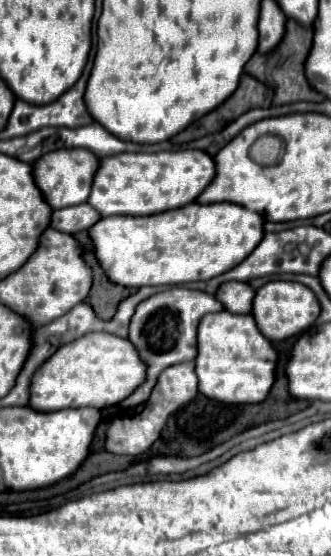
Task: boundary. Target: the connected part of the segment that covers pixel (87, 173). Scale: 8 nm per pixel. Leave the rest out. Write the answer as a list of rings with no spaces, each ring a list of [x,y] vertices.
[[[59,149],[55,153],[47,153],[47,157],[39,157],[33,165],[33,179],[43,199],[53,209],[63,209],[69,205],[85,203],[91,193],[93,173],[99,167],[99,159],[89,149]]]

